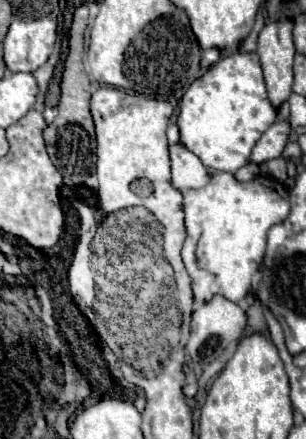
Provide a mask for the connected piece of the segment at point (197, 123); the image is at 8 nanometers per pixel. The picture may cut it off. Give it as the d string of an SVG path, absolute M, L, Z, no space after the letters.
M234 52L212 64L182 96L178 116L180 142L194 152L206 168L236 172L250 162L254 144L276 120L276 108L268 100L258 54Z

